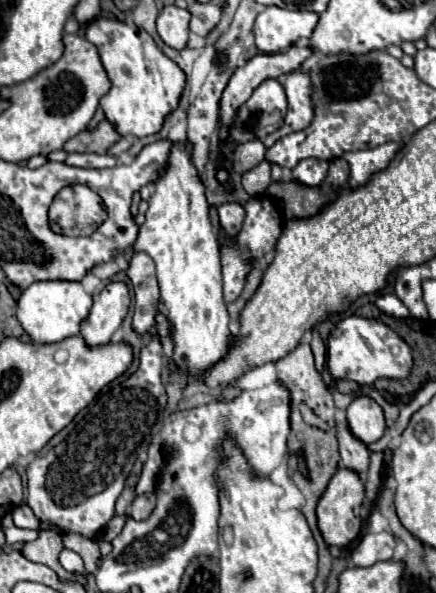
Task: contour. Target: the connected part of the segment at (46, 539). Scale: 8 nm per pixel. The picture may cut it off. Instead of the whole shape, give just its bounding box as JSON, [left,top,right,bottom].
[22,530,62,576]

